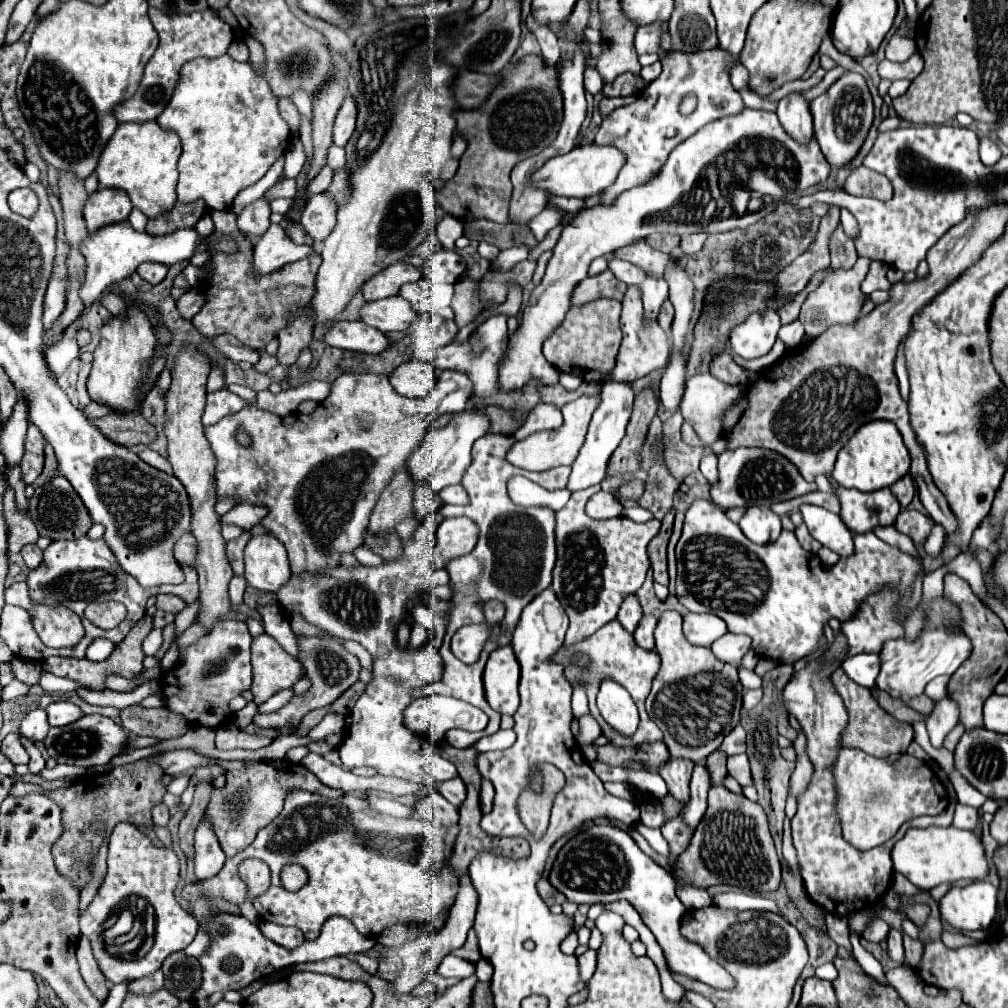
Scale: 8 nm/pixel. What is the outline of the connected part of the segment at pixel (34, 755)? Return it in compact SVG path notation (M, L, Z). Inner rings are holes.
M20 735L20 743L24 745L24 749L26 749L28 755L30 755L30 763L28 763L30 773L36 775L40 769L44 769L44 757L42 757L42 753L40 753L40 749L36 747L36 743L28 741L24 735Z

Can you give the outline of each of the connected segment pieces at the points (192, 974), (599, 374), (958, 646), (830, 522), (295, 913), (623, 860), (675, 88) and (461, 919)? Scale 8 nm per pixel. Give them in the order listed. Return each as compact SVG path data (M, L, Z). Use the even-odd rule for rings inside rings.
M176 951L164 959L162 965L164 973L164 987L168 993L178 997L180 1001L190 1001L190 997L196 993L200 981L202 981L202 969L196 957L184 955L184 951Z
M596 299L582 307L572 307L564 321L544 341L544 357L554 367L560 367L564 373L574 373L584 381L608 381L622 341L620 311L622 305L616 299Z
M938 599L932 603L926 623L924 623L924 631L914 643L906 643L904 639L886 641L882 651L878 653L882 661L882 669L880 669L880 677L876 679L876 685L888 691L892 697L898 697L904 703L908 703L912 697L922 695L924 687L934 677L952 675L972 653L970 639L960 629L946 627L950 623L956 623L958 621L956 617L960 617L956 607L944 599Z
M802 505L800 513L810 529L810 535L824 547L832 549L840 557L850 557L854 553L852 533L836 513L830 513L828 509L816 505Z
M294 791L286 797L282 813L264 829L258 831L252 845L248 845L242 853L232 859L226 859L222 871L216 877L208 877L204 881L188 883L182 889L184 899L224 899L228 903L240 905L246 895L248 887L238 875L238 865L244 859L258 857L270 867L272 871L272 885L270 889L254 901L256 911L260 913L262 921L272 921L278 925L294 925L302 929L306 939L316 939L320 935L322 923L332 915L348 917L356 929L364 937L376 937L380 931L396 921L416 921L426 923L436 917L440 899L438 899L438 875L432 871L440 869L440 859L444 859L444 839L446 827L436 825L432 821L422 819L394 819L390 815L376 813L370 809L368 801L362 795L344 793L338 799L324 799L308 791ZM286 865L300 865L308 873L308 883L298 891L288 891L282 887L280 873Z
M590 825L574 835L558 853L558 859L550 873L550 883L562 891L568 901L574 903L612 903L618 899L630 901L640 913L646 927L654 933L660 943L668 967L674 973L688 975L717 989L732 989L733 977L718 961L704 953L700 945L688 943L680 933L680 919L686 911L682 901L676 897L676 885L672 873L654 863L636 841L622 829L608 825Z
M716 47L704 53L680 53L672 51L662 61L662 73L656 81L648 83L640 97L626 105L614 109L600 125L600 131L594 137L598 145L614 145L626 153L626 165L622 167L614 185L604 191L604 203L612 203L622 191L646 183L652 175L660 171L668 155L680 141L692 137L704 125L718 121L720 117L736 115L744 109L740 93L730 85L728 67L738 63L738 57ZM694 93L698 99L696 109L690 115L680 113L680 103L686 95Z
M466 873L462 877L462 885L460 885L460 891L456 895L456 903L450 909L450 915L448 915L444 927L432 935L432 947L426 953L426 959L422 961L424 971L432 973L438 967L442 957L446 957L450 951L464 945L466 935L468 935L468 931L472 929L472 923L474 923L476 903L478 903L476 891L474 891L472 881Z

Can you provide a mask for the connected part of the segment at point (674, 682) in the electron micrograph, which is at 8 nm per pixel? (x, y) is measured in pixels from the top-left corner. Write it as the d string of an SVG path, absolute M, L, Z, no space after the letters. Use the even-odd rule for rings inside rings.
M664 611L658 619L656 627L656 653L662 659L662 667L654 679L652 693L646 699L646 709L650 719L662 729L664 743L670 751L670 755L690 759L694 763L706 759L710 753L714 753L722 739L738 725L740 721L740 709L742 709L742 695L744 687L738 681L738 671L730 663L722 663L714 657L710 649L690 645L682 633L682 617L676 611Z

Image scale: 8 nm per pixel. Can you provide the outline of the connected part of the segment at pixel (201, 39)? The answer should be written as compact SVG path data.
M150 9L148 15L150 15L154 29L158 31L160 45L144 69L144 77L140 81L140 89L136 91L136 95L132 99L120 103L114 109L116 119L120 123L156 121L158 115L166 109L166 105L178 85L182 65L186 65L188 61L192 61L196 57L220 57L228 51L230 43L234 41L232 27L228 23L224 23L214 9L206 9L206 11L198 11L198 13L190 13L190 15L174 15L174 17L166 15L158 9Z

